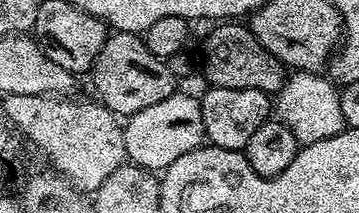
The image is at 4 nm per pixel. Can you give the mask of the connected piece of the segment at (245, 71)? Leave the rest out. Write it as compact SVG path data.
M227 20L219 26L207 39L203 42L203 66L201 62L201 74L208 78L211 86L220 86L221 88L257 88L261 92L265 92L268 96L278 95L289 77L288 67L283 65L281 60L277 60L277 56L273 56L273 52L269 52L265 48L261 48L261 40L257 40L257 36L253 36L253 32L246 25L240 24L235 20Z

